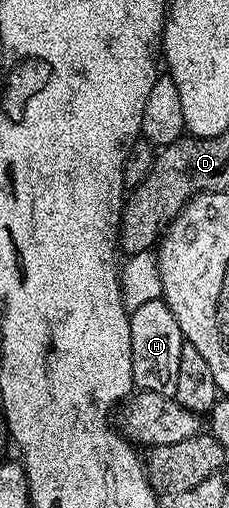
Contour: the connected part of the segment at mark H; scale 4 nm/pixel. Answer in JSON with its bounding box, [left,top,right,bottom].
[129,298,183,398]

